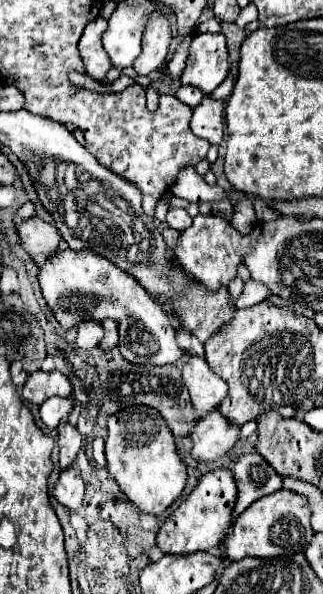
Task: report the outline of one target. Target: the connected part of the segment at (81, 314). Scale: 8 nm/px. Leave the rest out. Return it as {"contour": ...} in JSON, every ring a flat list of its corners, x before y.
{"contour":[[58,250,46,256,44,264,38,266,38,282,48,308,64,330,78,326,82,320,102,322,110,318,118,324,120,352,126,360,134,364,162,366,182,358,184,350,178,348,174,326,160,304,134,276,120,270,104,256,88,250]]}

